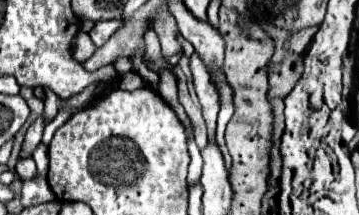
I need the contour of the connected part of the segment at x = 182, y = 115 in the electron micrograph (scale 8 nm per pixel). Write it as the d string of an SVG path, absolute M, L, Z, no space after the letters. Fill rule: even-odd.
M163 71L163 73L161 73L159 93L161 93L161 97L175 109L175 115L179 117L181 125L185 127L185 135L189 137L189 135L191 135L191 121L189 121L183 105L181 105L179 99L177 99L177 83L175 83L175 79L173 79L173 75L171 75L169 71Z

